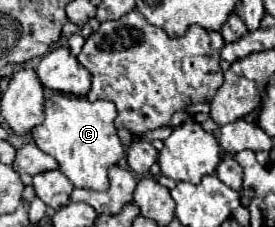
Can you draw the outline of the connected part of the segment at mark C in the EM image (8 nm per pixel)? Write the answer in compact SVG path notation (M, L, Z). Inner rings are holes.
M56 91L50 99L44 101L44 121L36 125L30 135L44 153L58 161L60 171L76 187L104 191L108 189L108 167L116 165L124 155L122 141L116 135L114 117L116 107L112 101L90 103L86 97Z

